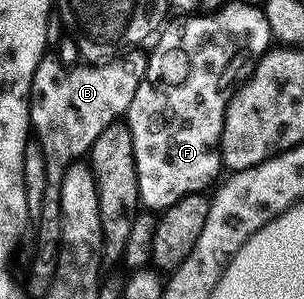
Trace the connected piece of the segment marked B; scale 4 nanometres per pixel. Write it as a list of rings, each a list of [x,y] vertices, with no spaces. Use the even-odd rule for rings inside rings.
[[[131,50],[125,58],[112,58],[83,68],[62,68],[57,61],[44,58],[33,74],[31,87],[31,126],[34,139],[44,154],[45,178],[43,205],[37,219],[39,225],[39,249],[35,260],[44,278],[50,277],[57,255],[61,218],[61,182],[70,164],[90,153],[97,134],[105,126],[126,117],[129,102],[137,94],[137,86],[147,78],[147,56],[139,50]]]

